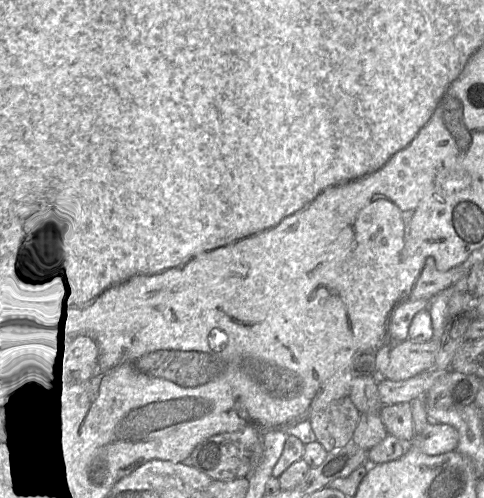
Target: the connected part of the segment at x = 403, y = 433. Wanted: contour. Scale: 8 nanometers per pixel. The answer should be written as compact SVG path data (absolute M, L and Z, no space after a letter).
M410 402L385 405L380 410L380 417L388 434L408 442L414 437Z

